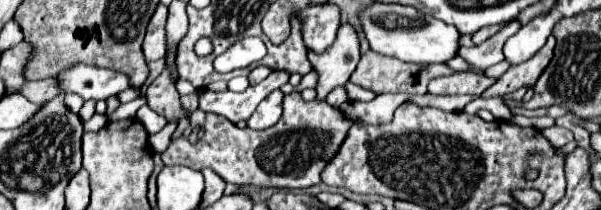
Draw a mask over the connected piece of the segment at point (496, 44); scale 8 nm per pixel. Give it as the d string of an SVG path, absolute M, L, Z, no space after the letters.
M513 19L509 21L505 27L501 27L491 39L487 39L485 43L481 45L473 45L473 47L463 47L463 59L469 61L471 67L475 69L487 69L495 63L499 63L503 59L503 45L507 41L507 37L515 35L517 31L521 29L521 23L519 19Z

